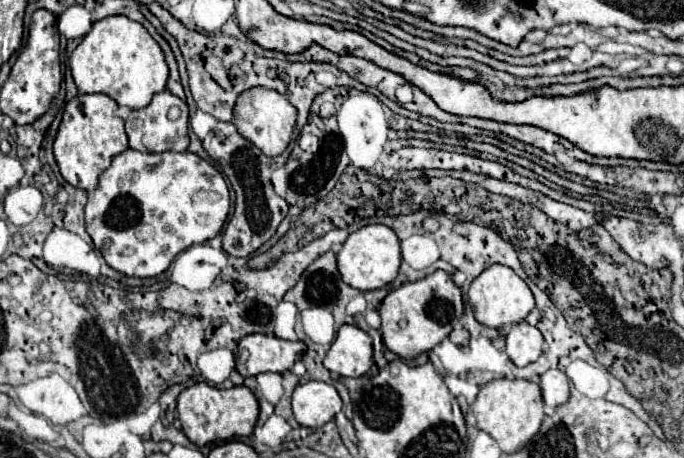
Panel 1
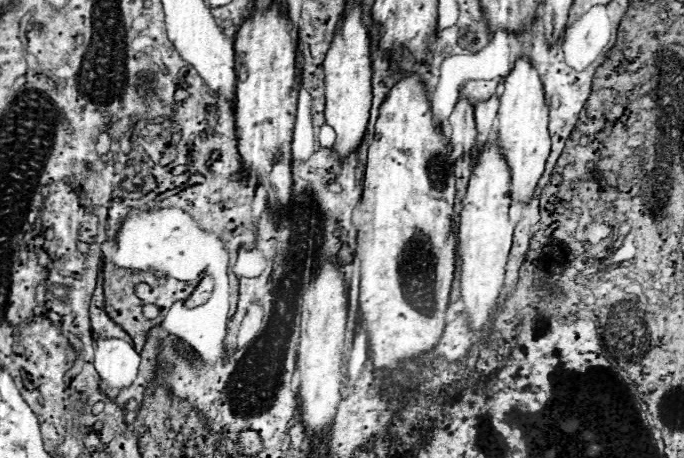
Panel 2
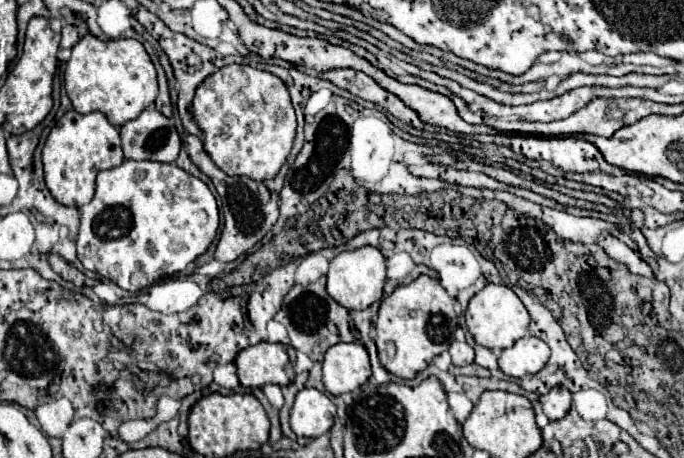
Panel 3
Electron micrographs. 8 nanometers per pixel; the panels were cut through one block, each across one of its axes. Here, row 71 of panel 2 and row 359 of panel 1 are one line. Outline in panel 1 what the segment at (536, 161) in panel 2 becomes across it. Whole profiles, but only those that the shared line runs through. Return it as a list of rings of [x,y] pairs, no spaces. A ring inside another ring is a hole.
[[[520,320],[510,326],[506,334],[506,352],[516,366],[526,366],[542,354],[544,338],[536,326]]]

